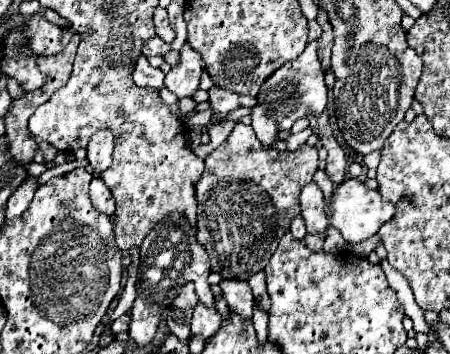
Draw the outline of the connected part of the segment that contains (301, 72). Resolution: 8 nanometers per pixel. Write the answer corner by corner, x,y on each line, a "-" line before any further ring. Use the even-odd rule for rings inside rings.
312,41
306,45
304,53
294,59
284,63
278,71
274,71
268,81
264,83
262,91
258,93
258,99
264,101
260,105
256,105
252,109
252,127
256,131
256,139
264,145
264,149
270,149
276,143
278,137
278,125
280,129
290,129
292,123
300,117
306,115
306,111
314,111
316,115
320,115
326,107
326,83
322,77
322,69
320,69
320,59
316,55
316,45
318,41

